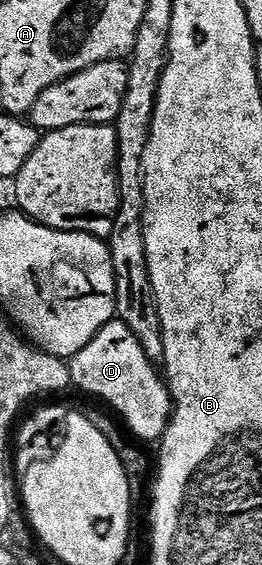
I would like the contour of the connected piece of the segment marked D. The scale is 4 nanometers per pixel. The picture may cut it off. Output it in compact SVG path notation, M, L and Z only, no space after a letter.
M114 318L101 326L95 338L91 338L91 342L87 342L79 354L71 357L69 375L74 389L82 388L83 391L106 400L110 404L108 407L120 417L124 427L138 441L157 442L169 426L169 418L173 414L173 397L162 373L158 369L157 373L153 368L156 368L154 361L147 358L139 338L131 334L126 324Z

